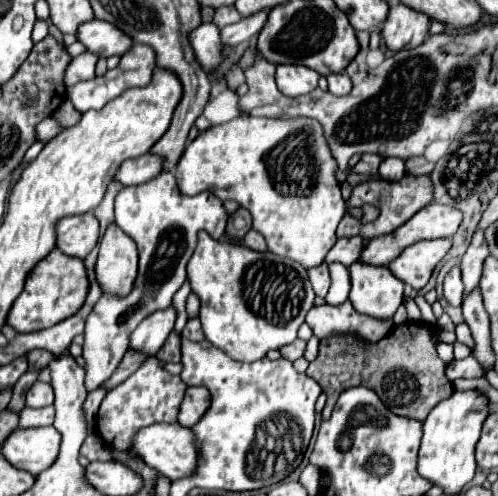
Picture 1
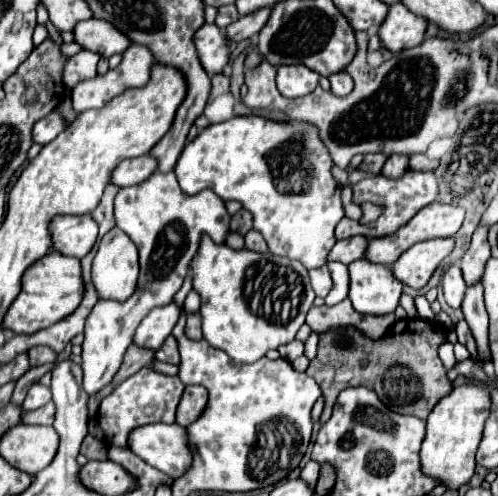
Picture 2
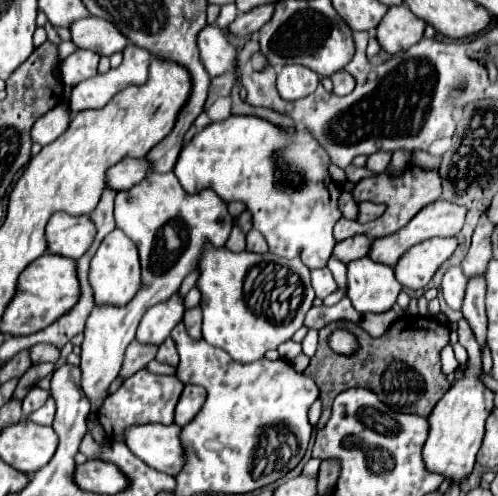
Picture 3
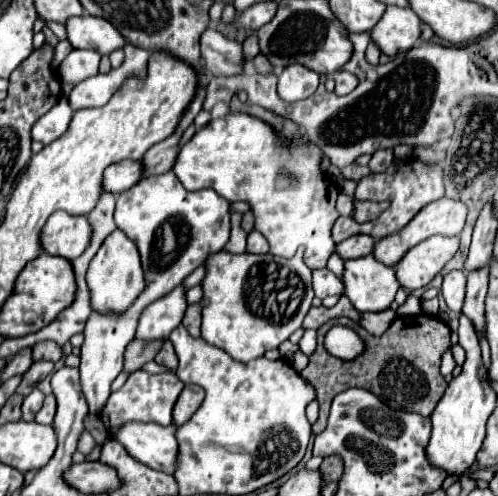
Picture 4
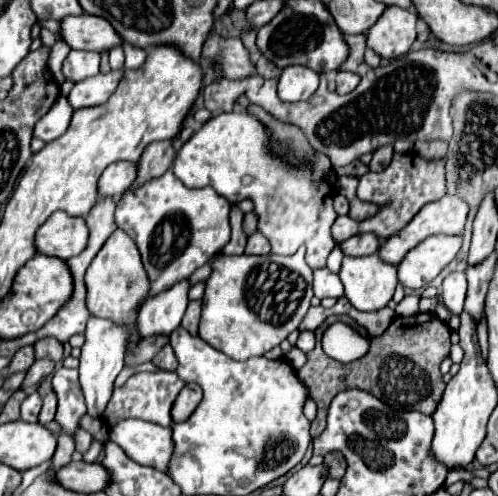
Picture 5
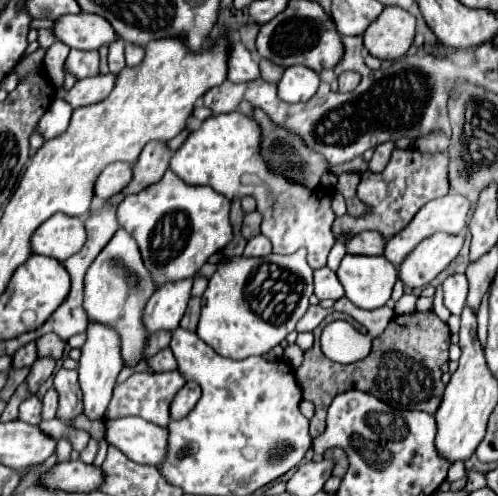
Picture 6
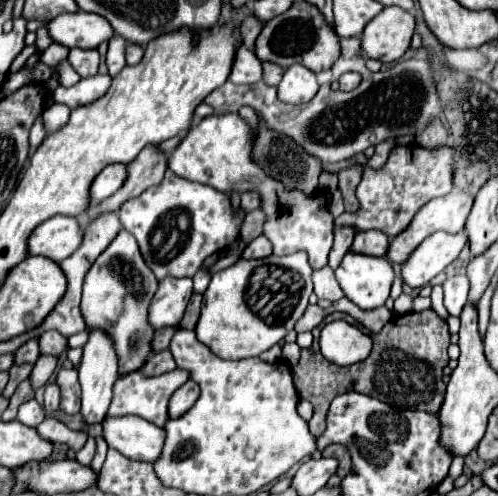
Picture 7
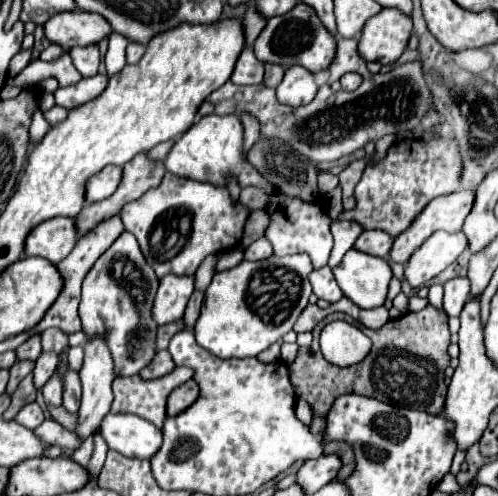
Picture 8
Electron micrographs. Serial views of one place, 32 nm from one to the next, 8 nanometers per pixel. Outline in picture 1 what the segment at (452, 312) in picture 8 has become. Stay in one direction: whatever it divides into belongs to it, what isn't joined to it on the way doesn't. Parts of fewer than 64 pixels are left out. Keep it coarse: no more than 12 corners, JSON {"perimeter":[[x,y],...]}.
{"perimeter":[[454,266],[444,278],[444,298],[460,306],[464,284],[460,268]]}

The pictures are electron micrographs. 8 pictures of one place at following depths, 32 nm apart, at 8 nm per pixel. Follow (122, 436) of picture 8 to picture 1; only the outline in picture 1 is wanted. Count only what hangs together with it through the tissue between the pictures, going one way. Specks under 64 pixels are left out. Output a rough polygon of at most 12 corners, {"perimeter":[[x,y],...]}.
{"perimeter":[[180,424],[140,428],[132,440],[170,480],[196,466],[196,442]]}

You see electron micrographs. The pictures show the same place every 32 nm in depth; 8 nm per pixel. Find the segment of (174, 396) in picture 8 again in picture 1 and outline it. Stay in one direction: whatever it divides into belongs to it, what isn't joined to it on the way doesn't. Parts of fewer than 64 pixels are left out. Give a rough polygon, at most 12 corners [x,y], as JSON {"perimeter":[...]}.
{"perimeter":[[190,386],[180,404],[178,424],[192,428],[210,404],[204,386]]}

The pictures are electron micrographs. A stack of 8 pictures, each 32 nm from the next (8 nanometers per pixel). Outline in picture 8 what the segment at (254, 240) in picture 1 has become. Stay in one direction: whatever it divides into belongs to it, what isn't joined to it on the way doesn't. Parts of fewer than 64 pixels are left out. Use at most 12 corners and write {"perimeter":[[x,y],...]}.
{"perimeter":[[268,238],[246,248],[246,260],[266,260],[272,256]]}

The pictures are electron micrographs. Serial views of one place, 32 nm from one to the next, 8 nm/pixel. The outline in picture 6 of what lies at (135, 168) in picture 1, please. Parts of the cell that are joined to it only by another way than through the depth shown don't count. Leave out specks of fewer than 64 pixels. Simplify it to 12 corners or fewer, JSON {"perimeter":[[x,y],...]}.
{"perimeter":[[130,164],[106,166],[94,184],[94,198],[102,202],[120,192],[132,176]]}

